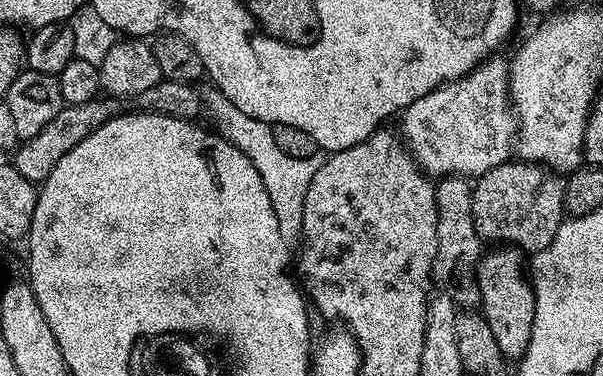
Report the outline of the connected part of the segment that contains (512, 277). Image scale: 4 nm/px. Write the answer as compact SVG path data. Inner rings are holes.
M492 247L481 256L476 266L476 278L480 288L479 312L484 314L486 323L490 323L490 332L498 342L498 351L506 359L523 357L526 347L530 347L530 331L534 331L534 291L529 274L526 272L526 259L516 247Z

